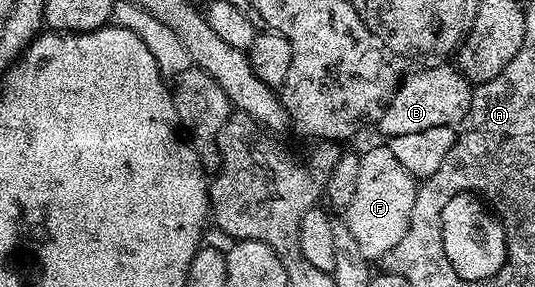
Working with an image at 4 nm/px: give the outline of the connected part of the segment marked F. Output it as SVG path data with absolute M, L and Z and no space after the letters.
M378 144L372 150L362 151L361 169L357 179L357 193L353 204L345 212L346 226L368 260L382 260L389 248L397 248L401 236L409 228L413 212L413 200L417 189L417 179L389 152L386 144Z

